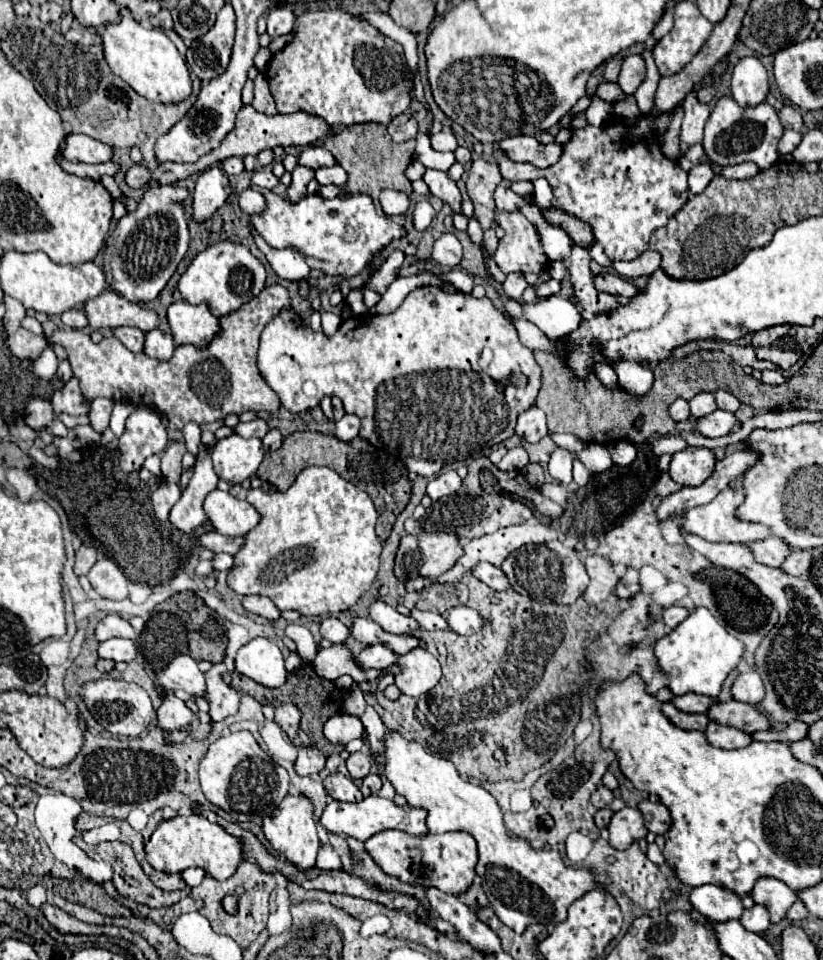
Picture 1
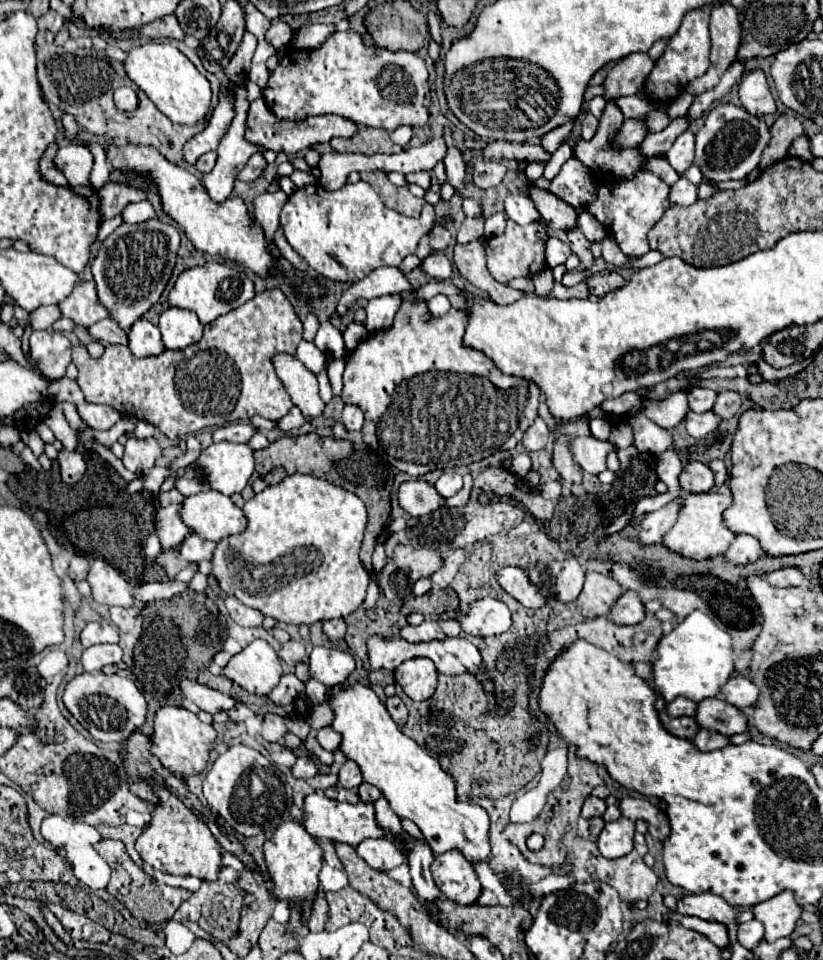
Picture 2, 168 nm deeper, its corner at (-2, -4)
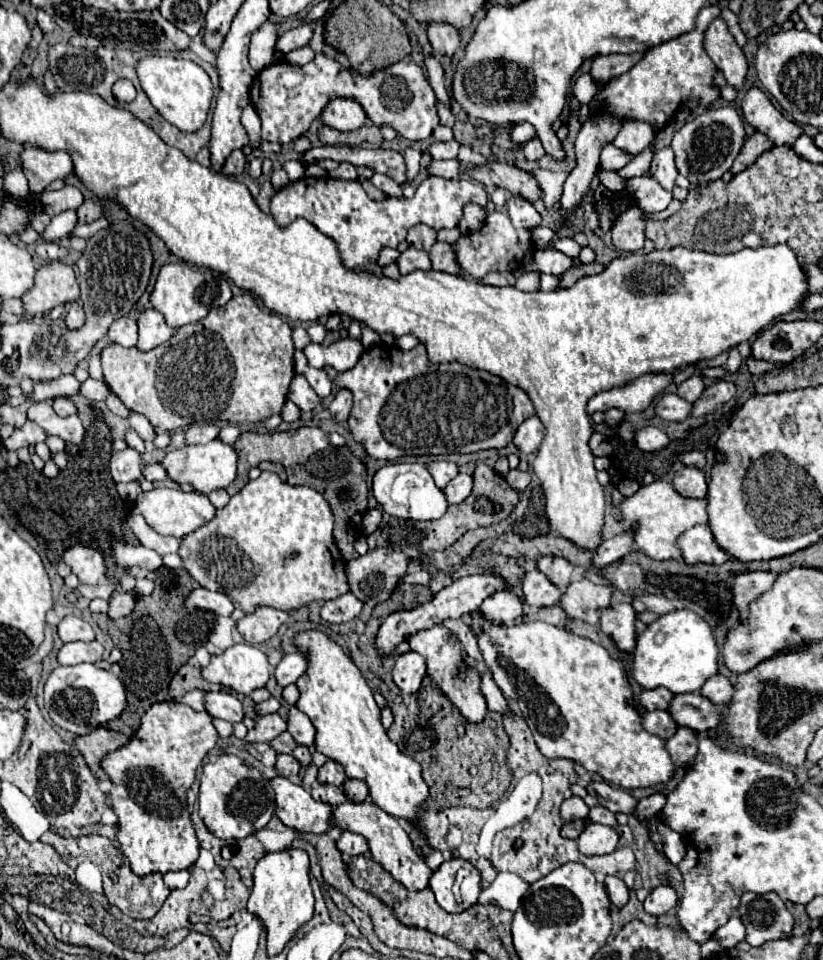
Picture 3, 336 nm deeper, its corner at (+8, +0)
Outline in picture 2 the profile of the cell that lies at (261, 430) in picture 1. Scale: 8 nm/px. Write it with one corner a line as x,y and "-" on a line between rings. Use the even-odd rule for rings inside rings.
243,423
228,424
213,431
213,443
219,443
219,441
247,443
253,433
255,433
255,427
251,427
251,425
243,425

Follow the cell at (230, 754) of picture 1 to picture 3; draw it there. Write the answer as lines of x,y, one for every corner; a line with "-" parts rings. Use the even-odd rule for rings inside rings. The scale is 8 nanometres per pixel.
233,753
219,755
213,763
203,765
201,791
199,791
199,815
207,829
219,839
243,839
263,829
275,813
275,791
269,779
255,767
247,765

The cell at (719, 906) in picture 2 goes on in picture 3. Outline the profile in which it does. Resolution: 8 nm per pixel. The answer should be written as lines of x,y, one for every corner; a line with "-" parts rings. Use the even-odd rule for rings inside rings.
657,887
651,891
651,895
643,901
645,911
651,915
663,915
677,907
677,893
673,887

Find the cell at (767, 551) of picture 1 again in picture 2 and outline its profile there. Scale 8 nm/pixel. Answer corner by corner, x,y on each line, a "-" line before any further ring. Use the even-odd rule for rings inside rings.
737,535
723,557
731,565
747,565
747,563
757,561
761,555
763,553
761,553
761,547
757,545
757,539
749,537
749,535

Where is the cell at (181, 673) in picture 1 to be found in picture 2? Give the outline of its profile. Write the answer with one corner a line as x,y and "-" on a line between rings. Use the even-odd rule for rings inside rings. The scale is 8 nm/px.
195,679
181,681
181,691
185,693
185,697
195,701
201,711
207,711
211,715
215,715
219,711
231,711
237,703
233,697
219,693
215,689
209,689
205,685
199,685

